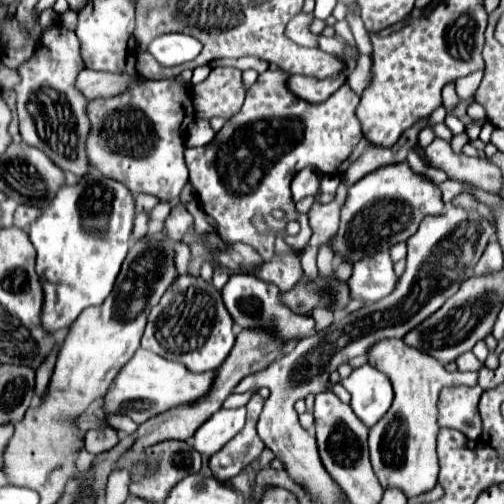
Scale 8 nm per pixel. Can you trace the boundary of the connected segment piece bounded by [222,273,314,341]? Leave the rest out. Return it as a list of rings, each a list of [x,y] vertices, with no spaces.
[[[230,275],[228,283],[222,289],[222,299],[226,303],[226,309],[230,311],[236,325],[248,329],[248,327],[274,327],[284,341],[292,341],[296,337],[302,337],[310,331],[314,331],[314,319],[302,317],[292,313],[288,307],[284,307],[278,299],[278,289],[272,283],[264,283],[252,275]]]

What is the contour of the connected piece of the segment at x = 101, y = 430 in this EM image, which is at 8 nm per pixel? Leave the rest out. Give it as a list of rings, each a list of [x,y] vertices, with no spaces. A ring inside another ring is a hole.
[[[98,427],[86,433],[86,451],[96,457],[104,451],[110,451],[118,443],[118,433],[112,427]]]

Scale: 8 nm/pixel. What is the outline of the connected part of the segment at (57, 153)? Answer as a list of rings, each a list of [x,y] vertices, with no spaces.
[[[52,25],[44,29],[34,57],[18,67],[22,81],[14,89],[18,95],[22,139],[32,147],[42,149],[62,171],[72,171],[74,175],[84,175],[92,169],[86,155],[86,139],[90,129],[86,115],[88,101],[74,87],[76,77],[82,69],[84,61],[80,57],[80,43],[76,33],[66,27]]]

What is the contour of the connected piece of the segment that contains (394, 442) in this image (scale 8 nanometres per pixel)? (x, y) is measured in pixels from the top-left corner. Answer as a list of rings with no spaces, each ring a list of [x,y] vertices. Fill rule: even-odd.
[[[402,339],[380,341],[368,349],[368,363],[378,371],[386,373],[392,381],[394,400],[388,413],[370,429],[368,445],[374,473],[380,485],[398,487],[406,497],[416,497],[424,491],[434,489],[438,479],[438,457],[436,457],[436,433],[432,407],[438,403],[438,393],[446,385],[476,385],[478,373],[448,373],[444,365],[418,349],[404,345]]]

